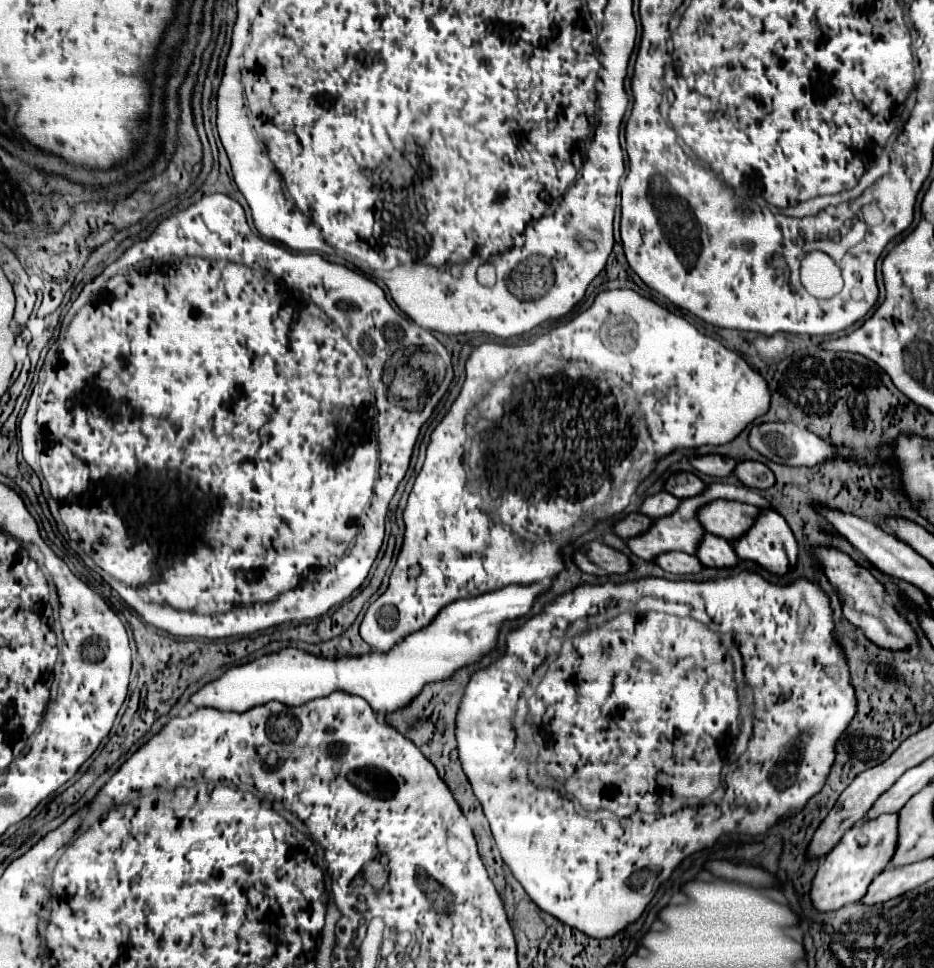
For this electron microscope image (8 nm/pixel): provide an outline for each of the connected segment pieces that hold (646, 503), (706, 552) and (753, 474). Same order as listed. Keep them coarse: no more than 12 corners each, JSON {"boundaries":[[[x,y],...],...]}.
{"boundaries":[[[669,492],[645,496],[639,512],[661,518],[677,508],[679,500]],[[703,534],[695,556],[705,566],[735,566],[729,540]],[[757,460],[737,462],[733,474],[745,486],[767,490],[773,472]]]}

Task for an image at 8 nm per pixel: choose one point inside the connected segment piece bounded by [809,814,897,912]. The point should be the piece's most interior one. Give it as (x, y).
(843, 876)

